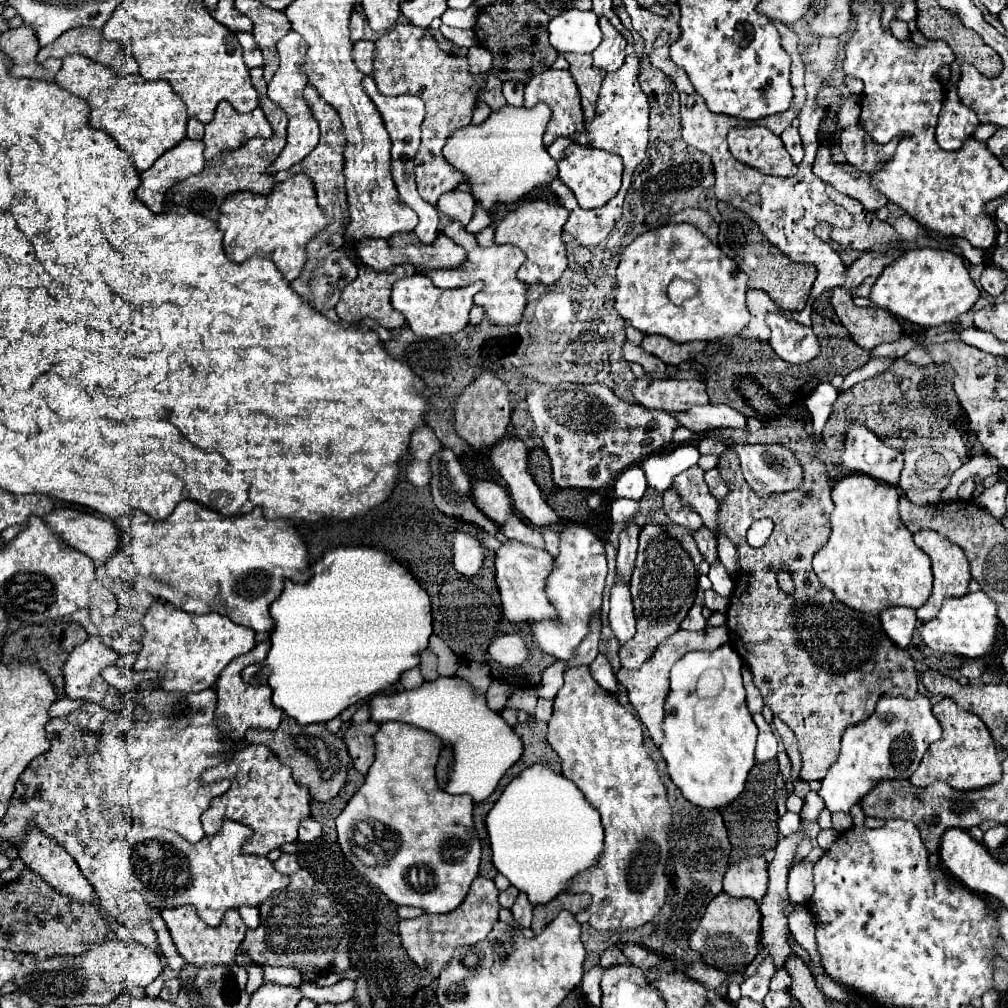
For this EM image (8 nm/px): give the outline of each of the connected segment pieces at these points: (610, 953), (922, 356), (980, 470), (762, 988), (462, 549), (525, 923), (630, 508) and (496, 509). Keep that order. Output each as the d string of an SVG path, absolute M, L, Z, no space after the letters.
M610 945L610 947L602 953L600 965L606 969L606 967L612 967L612 965L630 965L630 961L628 961L628 957L626 957L616 945Z
M920 347L912 349L910 353L906 353L904 359L906 359L908 363L912 363L912 365L928 365L928 363L932 363L930 355L928 355L924 349L920 349Z
M976 455L976 457L972 457L970 461L966 461L966 463L952 475L950 487L948 487L946 491L942 491L942 499L954 501L954 499L956 499L956 493L958 493L958 487L960 487L966 479L970 479L970 477L974 477L974 475L978 475L978 477L990 477L990 475L998 473L998 469L1000 469L1000 467L996 465L996 461L994 461L992 457L988 457L988 455Z
M766 958L757 970L756 975L748 977L740 987L742 987L742 995L746 995L754 1001L762 1001L768 993L768 983L770 983L770 971L763 970L771 970L771 976L774 975L776 970L772 958Z
M456 533L452 541L454 551L454 569L462 575L476 575L484 561L484 547L476 537L470 537L466 533Z
M518 893L514 905L512 905L512 915L514 919L518 921L518 925L522 927L530 927L530 921L532 921L532 905L528 901L528 895L526 893Z
M614 499L612 503L612 519L620 521L620 523L628 523L634 519L634 515L638 513L640 505L638 501L630 501L630 499Z
M472 481L470 491L472 491L472 499L478 505L478 509L494 523L502 525L508 513L512 513L512 501L504 487L492 481Z

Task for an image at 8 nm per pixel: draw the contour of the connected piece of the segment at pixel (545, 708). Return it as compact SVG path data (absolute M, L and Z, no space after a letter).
M538 699L538 705L536 705L536 711L534 711L534 719L536 721L548 721L550 719L550 715L552 715L552 701L548 701L548 699Z

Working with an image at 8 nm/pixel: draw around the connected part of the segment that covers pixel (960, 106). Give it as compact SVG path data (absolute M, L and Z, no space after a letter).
M950 87L944 95L944 105L938 115L936 141L946 151L956 151L974 133L978 125L976 113L958 97L958 89Z

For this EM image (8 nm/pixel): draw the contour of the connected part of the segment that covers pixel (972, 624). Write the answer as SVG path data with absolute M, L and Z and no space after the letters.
M978 591L978 593L968 593L956 599L954 597L944 599L940 613L922 625L920 637L932 651L938 651L938 653L982 657L992 649L996 631L998 631L996 605L984 591Z

